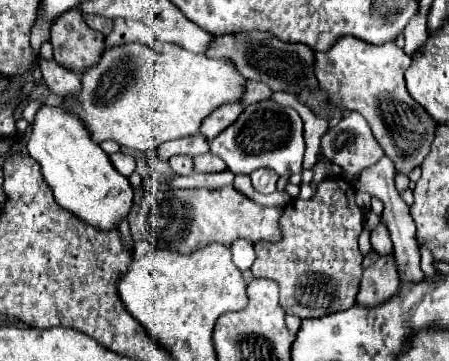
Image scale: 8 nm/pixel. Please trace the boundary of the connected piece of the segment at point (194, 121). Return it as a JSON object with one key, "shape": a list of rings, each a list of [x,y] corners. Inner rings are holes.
{"shape":[[[140,42],[110,48],[102,54],[96,66],[88,68],[82,74],[80,82],[82,82],[82,90],[78,98],[76,100],[66,98],[62,102],[62,108],[80,118],[80,122],[90,132],[96,144],[114,140],[120,144],[120,150],[125,154],[126,149],[121,146],[132,148],[128,150],[128,153],[135,158],[136,171],[142,178],[152,174],[144,152],[154,150],[156,146],[168,140],[196,134],[200,130],[202,120],[210,112],[214,112],[220,104],[242,100],[242,94],[244,94],[244,76],[240,76],[240,72],[236,70],[232,62],[212,60],[204,54],[192,54],[184,48],[178,48],[176,44],[164,44],[164,42],[158,42],[154,48],[148,48],[146,44],[140,44]]]}

